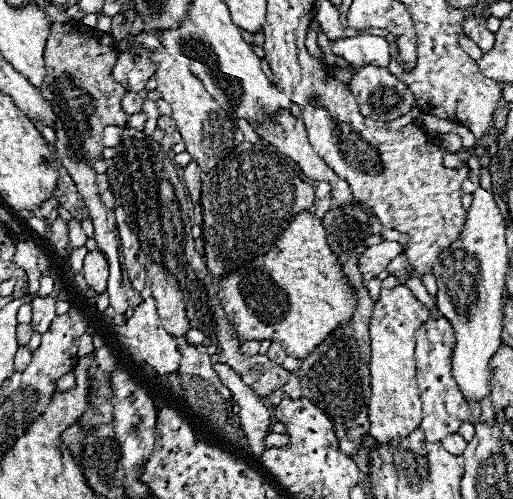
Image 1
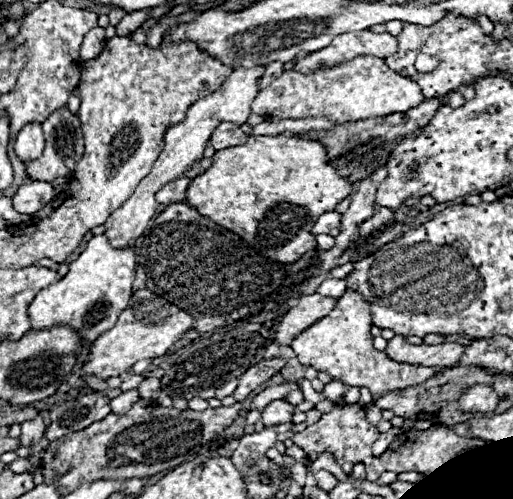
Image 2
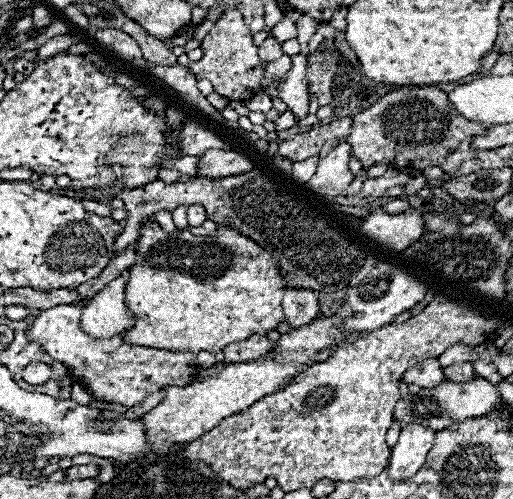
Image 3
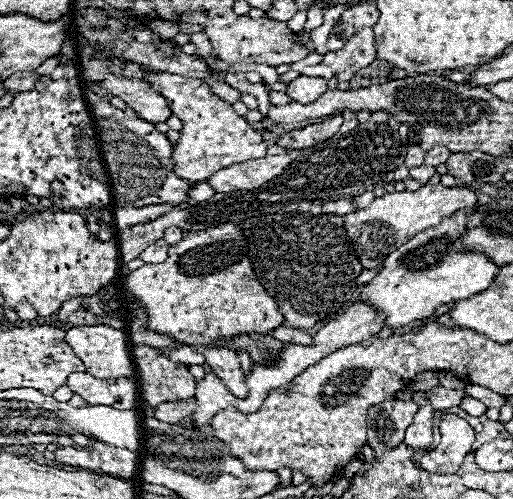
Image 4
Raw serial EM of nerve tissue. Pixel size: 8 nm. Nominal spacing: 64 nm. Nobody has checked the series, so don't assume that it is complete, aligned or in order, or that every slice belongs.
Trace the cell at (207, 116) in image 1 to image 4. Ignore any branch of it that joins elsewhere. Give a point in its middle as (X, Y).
(385, 224)

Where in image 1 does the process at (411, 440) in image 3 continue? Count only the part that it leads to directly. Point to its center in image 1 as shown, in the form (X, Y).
(361, 50)

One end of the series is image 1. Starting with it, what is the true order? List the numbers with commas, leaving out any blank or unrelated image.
1, 4, 2, 3

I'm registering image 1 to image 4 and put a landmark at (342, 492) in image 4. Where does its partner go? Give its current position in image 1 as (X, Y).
(461, 125)

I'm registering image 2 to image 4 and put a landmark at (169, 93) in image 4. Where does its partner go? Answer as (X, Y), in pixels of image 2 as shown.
(390, 367)

